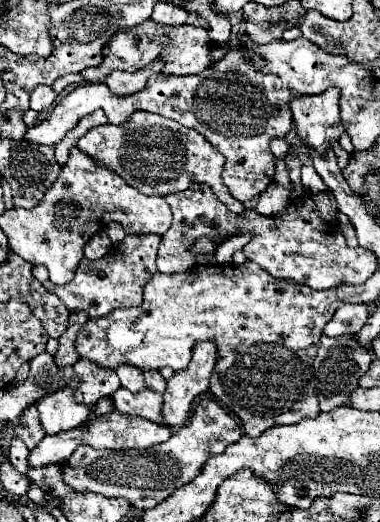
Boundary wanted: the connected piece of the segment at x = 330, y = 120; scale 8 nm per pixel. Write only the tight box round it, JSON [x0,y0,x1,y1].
[291,87,349,167]

